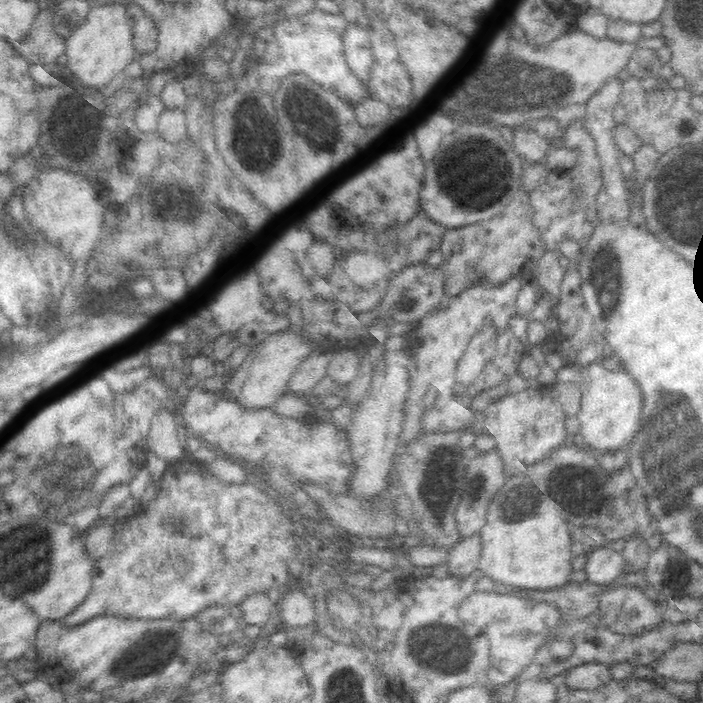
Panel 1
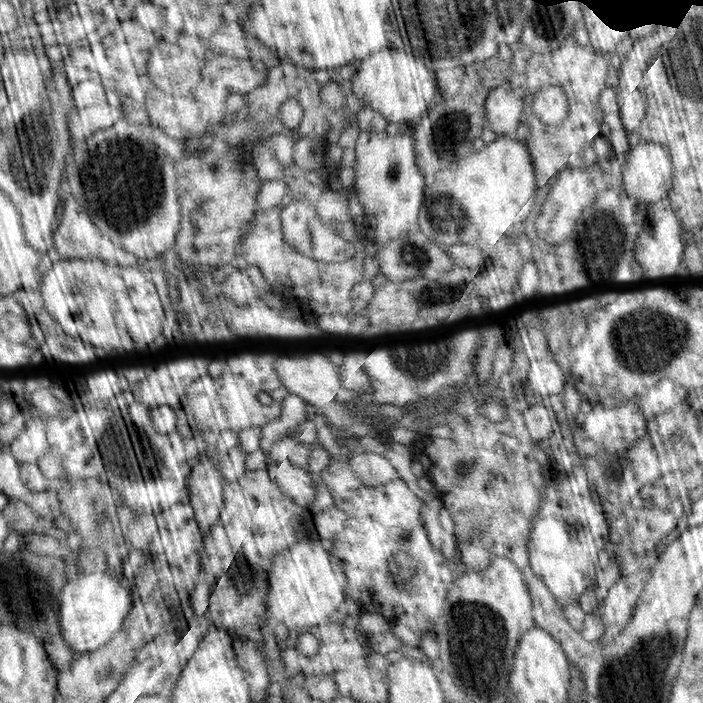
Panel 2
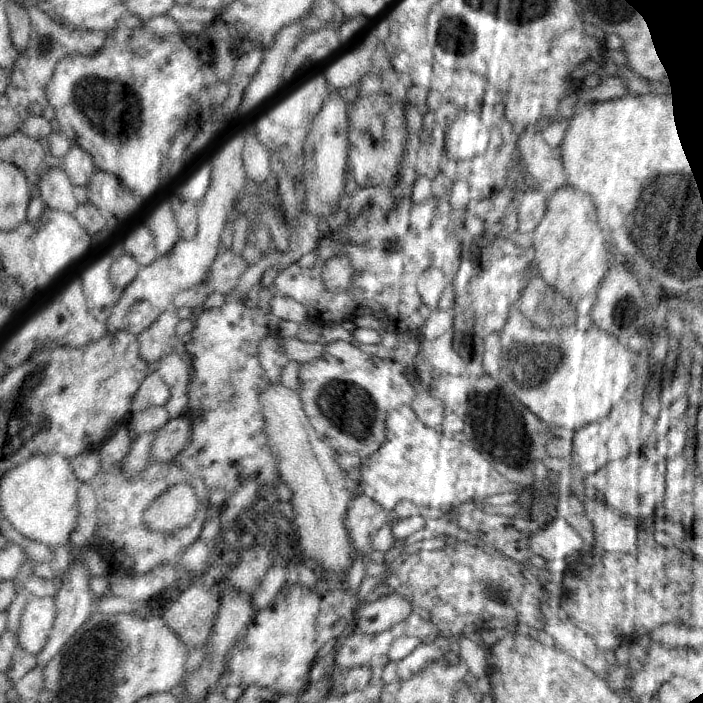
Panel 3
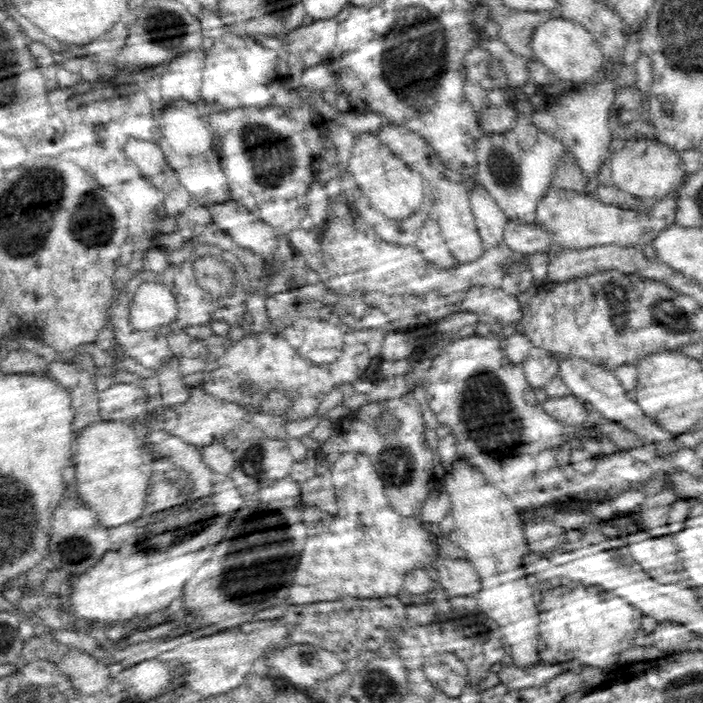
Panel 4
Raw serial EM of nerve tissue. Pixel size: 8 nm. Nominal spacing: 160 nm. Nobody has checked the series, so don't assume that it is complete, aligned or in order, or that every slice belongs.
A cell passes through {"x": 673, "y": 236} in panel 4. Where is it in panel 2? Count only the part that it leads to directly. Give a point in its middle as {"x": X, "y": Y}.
{"x": 222, "y": 688}

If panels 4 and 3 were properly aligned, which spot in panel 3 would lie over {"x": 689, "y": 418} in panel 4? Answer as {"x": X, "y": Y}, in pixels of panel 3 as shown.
{"x": 51, "y": 537}

